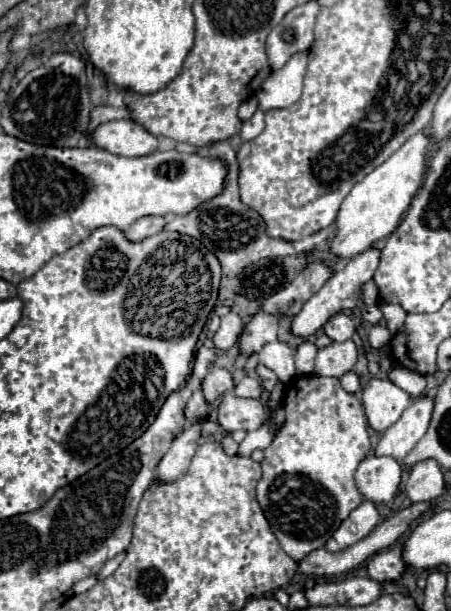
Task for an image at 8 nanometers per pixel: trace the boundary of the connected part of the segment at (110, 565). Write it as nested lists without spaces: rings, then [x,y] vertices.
[[[119,554],[119,556],[115,556],[113,560],[107,560],[105,562],[105,566],[101,568],[101,572],[97,574],[97,580],[103,580],[103,578],[107,578],[107,576],[111,576],[115,570],[117,570],[117,566],[121,564],[121,560],[123,560],[123,554]]]

